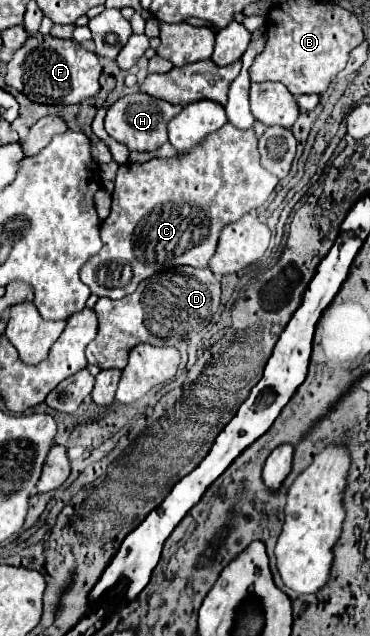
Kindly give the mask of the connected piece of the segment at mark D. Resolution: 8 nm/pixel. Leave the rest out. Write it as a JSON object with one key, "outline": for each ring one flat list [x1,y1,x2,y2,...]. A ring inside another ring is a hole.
{"outline":[[171,267,139,283,139,287,119,299,111,301,101,297,95,305,99,319,97,337,87,345,87,361,99,369,123,369,129,351,139,343,175,345,209,325,211,315,219,309,221,285,209,269,197,267]]}

